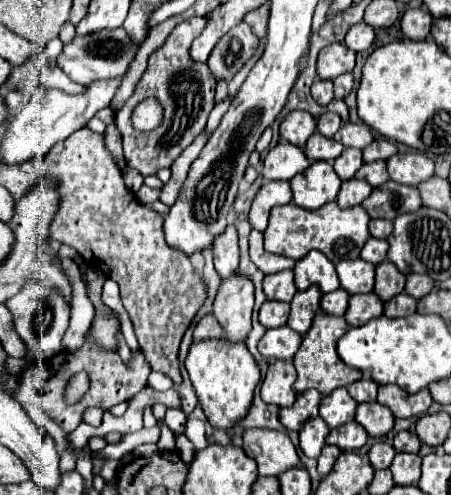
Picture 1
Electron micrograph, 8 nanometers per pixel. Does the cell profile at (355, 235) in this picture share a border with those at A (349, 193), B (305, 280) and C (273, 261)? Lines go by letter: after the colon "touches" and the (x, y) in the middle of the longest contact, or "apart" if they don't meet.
A: touches (346, 208)
B: touches (321, 253)
C: touches (275, 252)

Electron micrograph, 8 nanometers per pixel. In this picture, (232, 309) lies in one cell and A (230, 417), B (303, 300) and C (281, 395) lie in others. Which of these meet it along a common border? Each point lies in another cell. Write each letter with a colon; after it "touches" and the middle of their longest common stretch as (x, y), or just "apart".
A: touches (233, 341)
B: apart
C: apart

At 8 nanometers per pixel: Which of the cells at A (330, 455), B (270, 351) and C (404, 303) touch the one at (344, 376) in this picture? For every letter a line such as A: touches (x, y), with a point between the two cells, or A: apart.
A: apart
B: touches (298, 347)
C: apart

